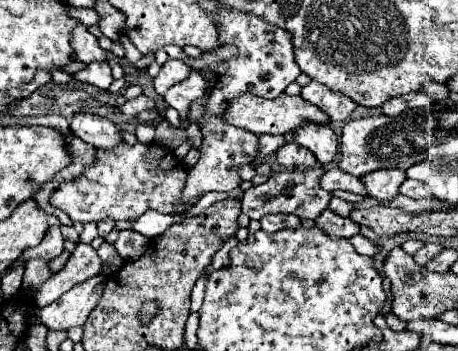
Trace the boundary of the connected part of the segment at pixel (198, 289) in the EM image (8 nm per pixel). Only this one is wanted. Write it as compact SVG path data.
M200 277L200 279L196 281L196 285L194 285L194 291L192 291L192 307L190 307L190 311L192 311L192 313L194 313L194 311L198 311L198 309L200 309L200 305L202 305L206 279L208 279L208 277Z

